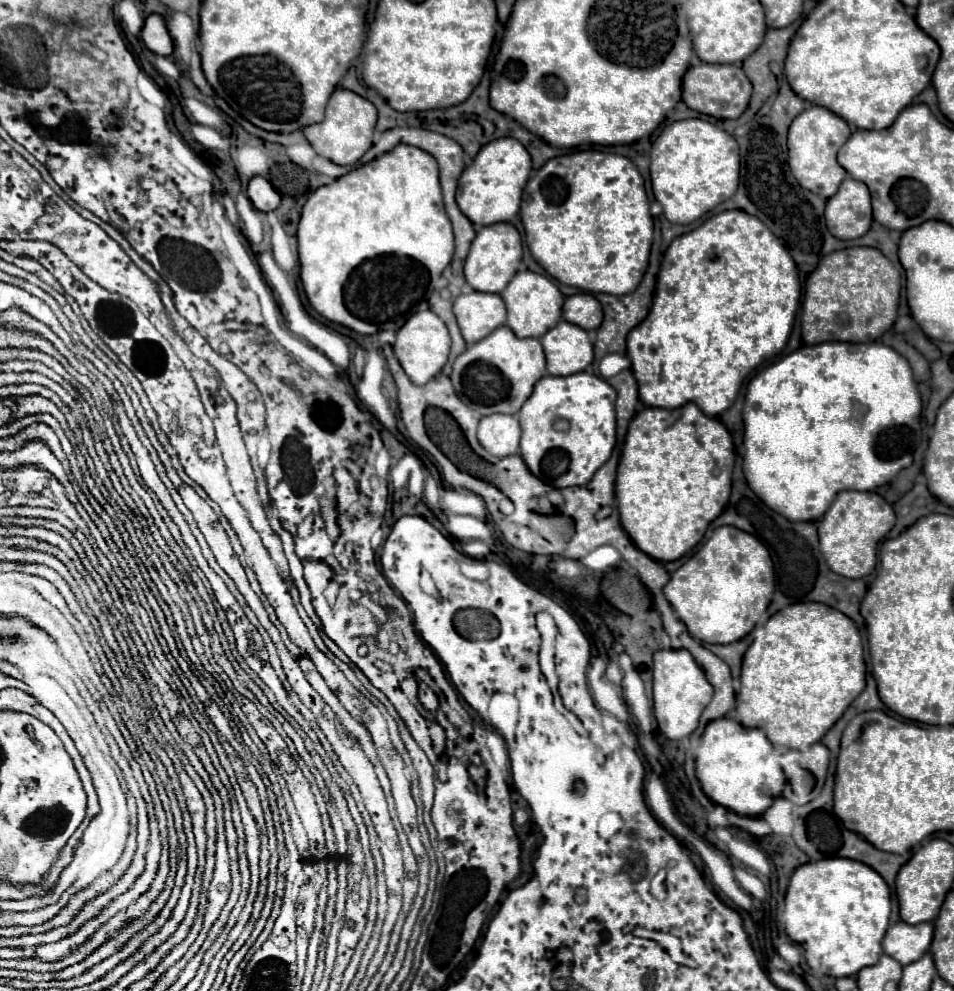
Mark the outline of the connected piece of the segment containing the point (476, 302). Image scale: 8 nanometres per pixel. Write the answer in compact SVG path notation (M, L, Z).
M461 294L453 304L455 318L467 344L475 344L505 324L505 304L499 294Z

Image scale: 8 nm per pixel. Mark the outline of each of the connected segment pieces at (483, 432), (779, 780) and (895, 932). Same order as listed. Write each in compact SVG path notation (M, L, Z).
M491 414L481 418L477 440L481 446L493 454L493 456L511 456L519 452L519 438L521 438L521 426L517 416L509 414Z
M719 718L707 724L695 760L695 774L707 798L741 816L765 814L785 788L785 774L765 732L759 728L743 728L731 718Z
M897 922L889 926L885 938L883 938L883 952L901 962L901 966L907 966L915 960L919 960L931 946L933 940L933 924L907 924Z

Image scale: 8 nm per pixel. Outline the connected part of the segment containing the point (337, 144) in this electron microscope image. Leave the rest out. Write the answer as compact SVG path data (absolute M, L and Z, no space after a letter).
M335 90L333 96L329 98L327 110L325 110L325 120L321 124L313 124L311 128L303 128L305 138L311 142L315 152L333 164L341 166L351 166L361 160L361 156L371 148L371 138L377 122L377 110L375 106L361 98L359 94L351 90Z

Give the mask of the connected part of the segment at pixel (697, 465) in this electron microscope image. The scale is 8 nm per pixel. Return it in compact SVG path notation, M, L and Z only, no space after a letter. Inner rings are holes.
M693 402L675 410L643 408L629 424L617 468L615 498L621 512L621 528L651 558L659 562L679 560L701 542L707 526L727 506L735 457L735 446L727 428L719 420L705 416Z

